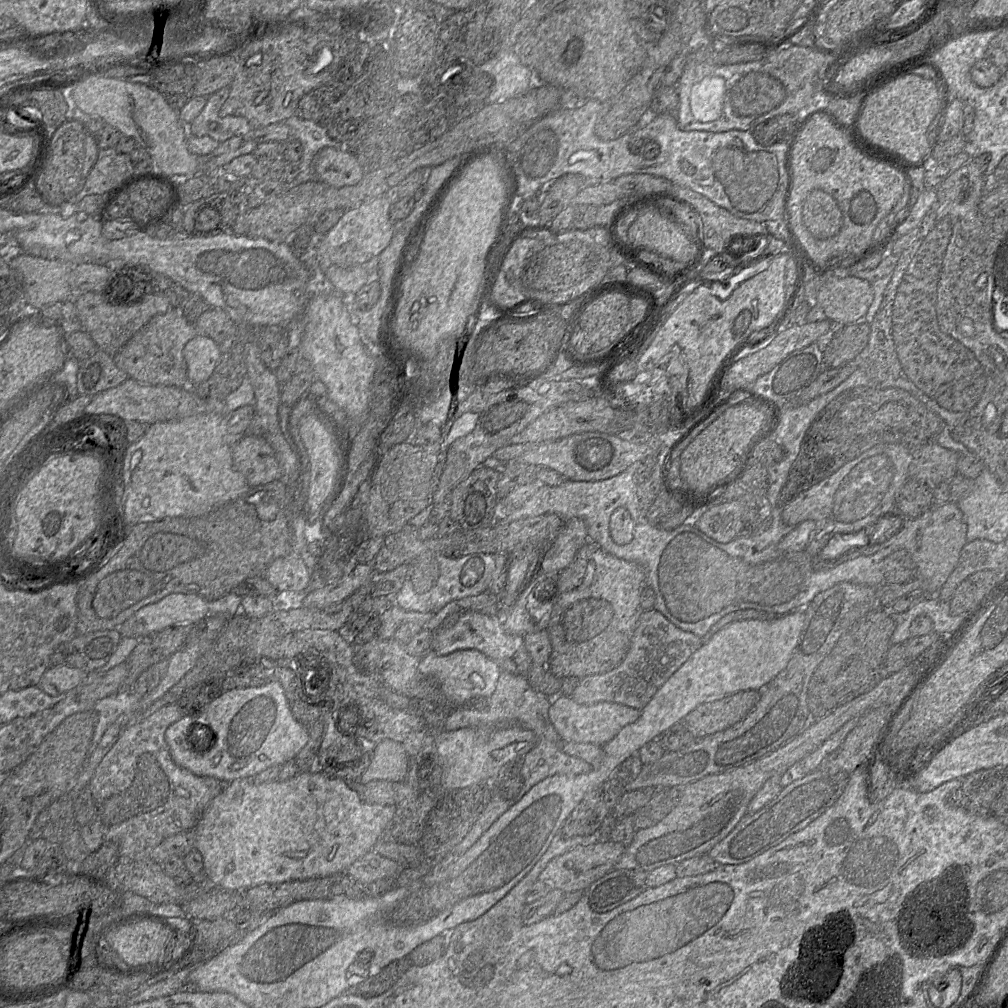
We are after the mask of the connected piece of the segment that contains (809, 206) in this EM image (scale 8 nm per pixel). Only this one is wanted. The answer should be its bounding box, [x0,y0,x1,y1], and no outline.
[802,189,842,240]

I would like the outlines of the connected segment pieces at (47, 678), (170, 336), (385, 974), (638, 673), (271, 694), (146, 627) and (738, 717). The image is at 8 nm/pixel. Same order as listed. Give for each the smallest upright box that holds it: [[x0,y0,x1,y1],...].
[[38,664,88,696],[114,308,197,387],[344,957,411,997],[571,609,703,711],[165,681,309,782],[120,593,209,637],[684,691,760,737]]

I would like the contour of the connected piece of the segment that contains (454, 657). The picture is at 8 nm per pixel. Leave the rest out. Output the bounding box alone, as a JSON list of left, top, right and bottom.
[419,650,501,706]

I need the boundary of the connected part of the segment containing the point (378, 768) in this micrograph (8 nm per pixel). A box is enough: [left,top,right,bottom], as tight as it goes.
[361,739,409,782]

